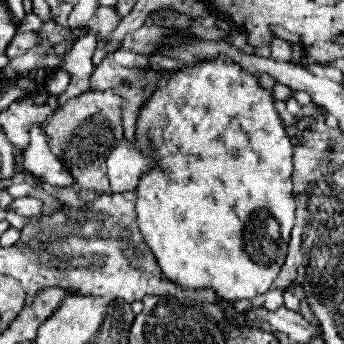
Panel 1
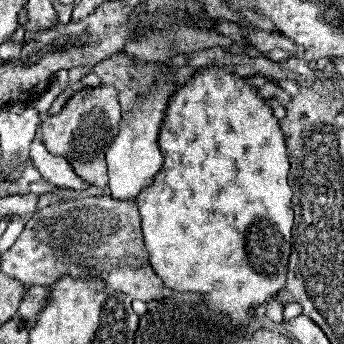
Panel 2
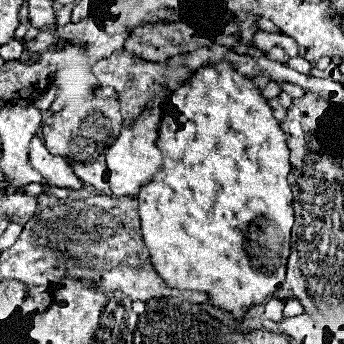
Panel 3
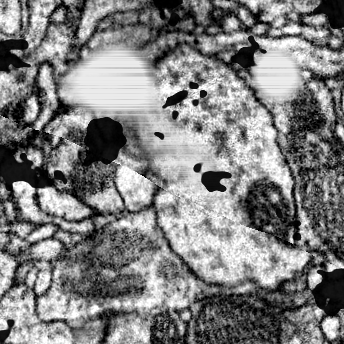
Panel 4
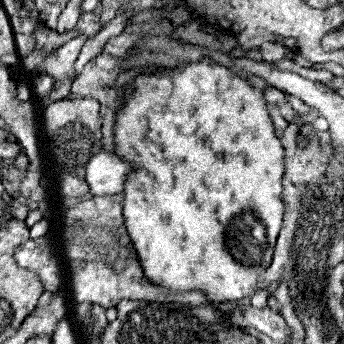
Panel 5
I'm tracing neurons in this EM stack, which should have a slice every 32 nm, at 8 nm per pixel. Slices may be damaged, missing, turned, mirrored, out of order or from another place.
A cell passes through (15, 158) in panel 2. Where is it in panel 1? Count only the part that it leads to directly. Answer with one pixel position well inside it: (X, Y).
(18, 119)

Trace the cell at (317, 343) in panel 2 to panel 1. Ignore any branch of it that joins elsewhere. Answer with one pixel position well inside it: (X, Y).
(294, 325)

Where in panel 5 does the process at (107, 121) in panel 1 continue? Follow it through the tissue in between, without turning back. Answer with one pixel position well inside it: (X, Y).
(62, 138)

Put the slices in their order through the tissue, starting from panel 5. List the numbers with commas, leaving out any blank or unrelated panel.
5, 1, 4, 3, 2

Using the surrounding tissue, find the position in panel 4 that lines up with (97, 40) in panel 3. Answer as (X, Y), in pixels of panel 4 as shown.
(55, 61)

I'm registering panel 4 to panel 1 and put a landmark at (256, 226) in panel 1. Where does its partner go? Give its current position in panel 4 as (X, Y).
(258, 197)

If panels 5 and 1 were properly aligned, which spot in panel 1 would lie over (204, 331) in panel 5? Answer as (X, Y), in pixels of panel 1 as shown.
(216, 328)

